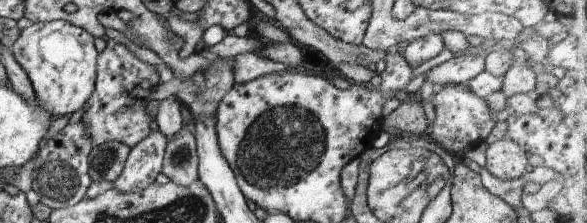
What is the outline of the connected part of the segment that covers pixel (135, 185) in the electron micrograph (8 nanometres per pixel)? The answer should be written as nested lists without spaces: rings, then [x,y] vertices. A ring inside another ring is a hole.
[[[160,131],[151,132],[131,148],[120,176],[112,188],[123,193],[139,193],[155,182],[160,174],[167,145],[166,136]]]

